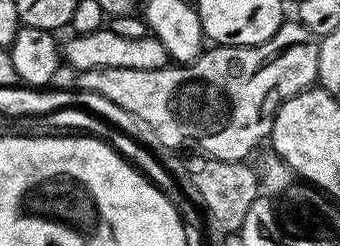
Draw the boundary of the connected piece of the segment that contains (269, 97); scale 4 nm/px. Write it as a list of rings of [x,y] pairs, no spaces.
[[[287,20],[268,39],[259,45],[218,45],[217,47],[207,48],[197,59],[191,61],[189,65],[179,65],[177,63],[167,64],[165,69],[153,69],[152,71],[136,71],[132,67],[108,67],[107,69],[84,69],[77,74],[77,88],[83,93],[98,93],[105,101],[120,107],[123,114],[135,117],[138,121],[143,121],[148,128],[154,132],[154,137],[166,149],[190,149],[186,151],[197,151],[207,157],[215,157],[221,161],[246,161],[249,153],[257,147],[258,141],[265,142],[270,135],[270,128],[274,122],[274,116],[280,106],[285,103],[292,95],[303,93],[311,88],[318,80],[318,47],[319,42],[313,33],[310,33],[303,25],[299,25],[297,20]]]

